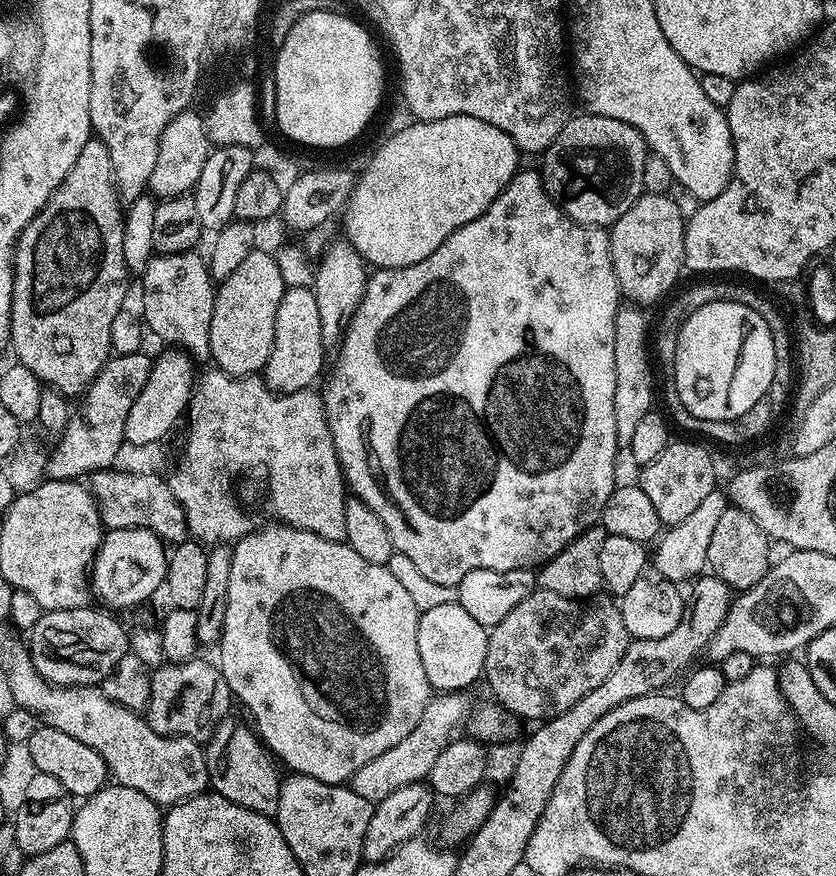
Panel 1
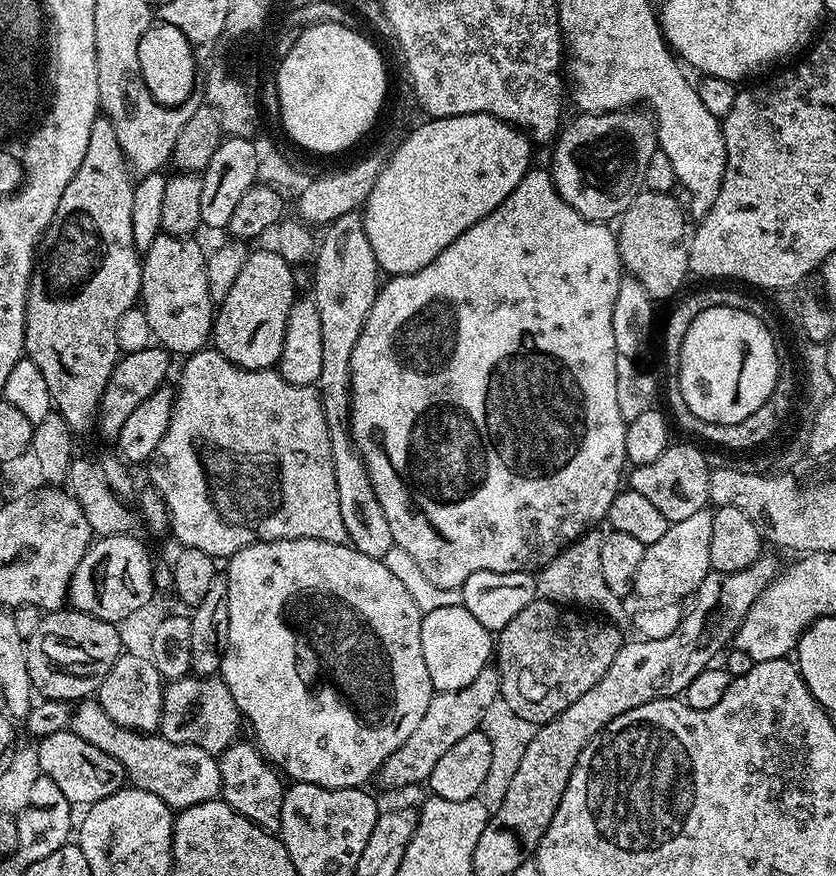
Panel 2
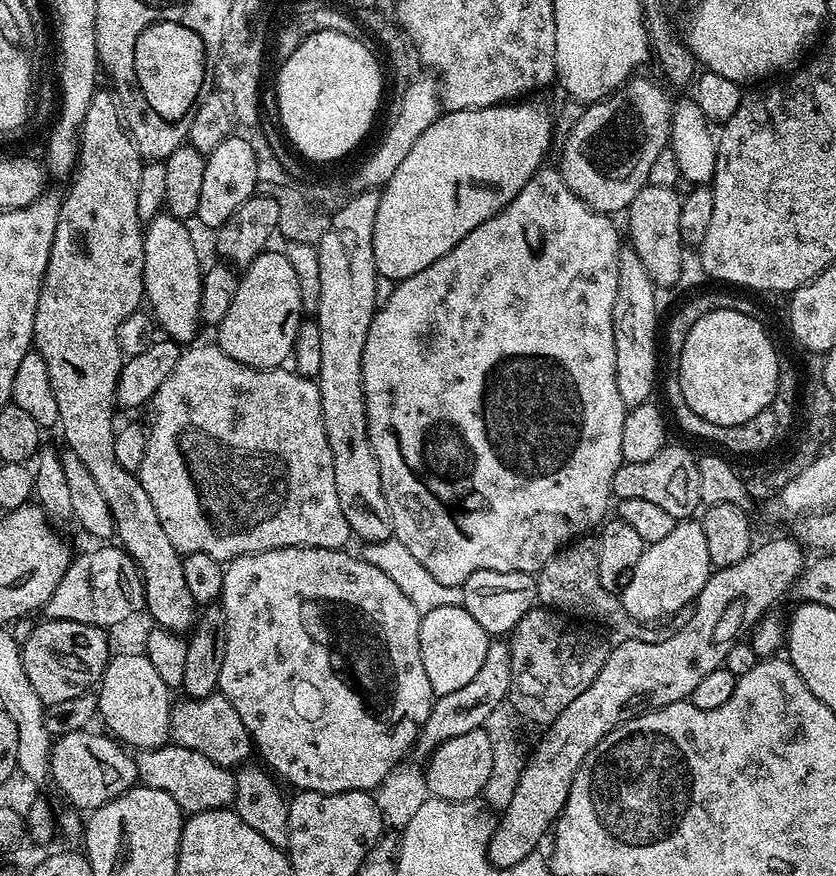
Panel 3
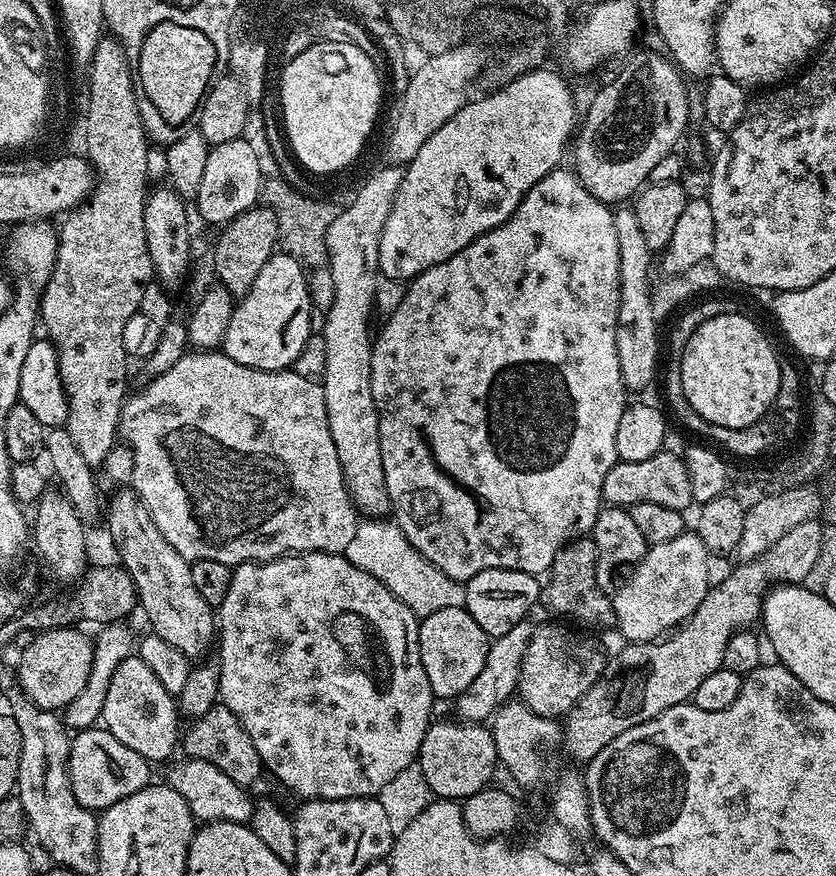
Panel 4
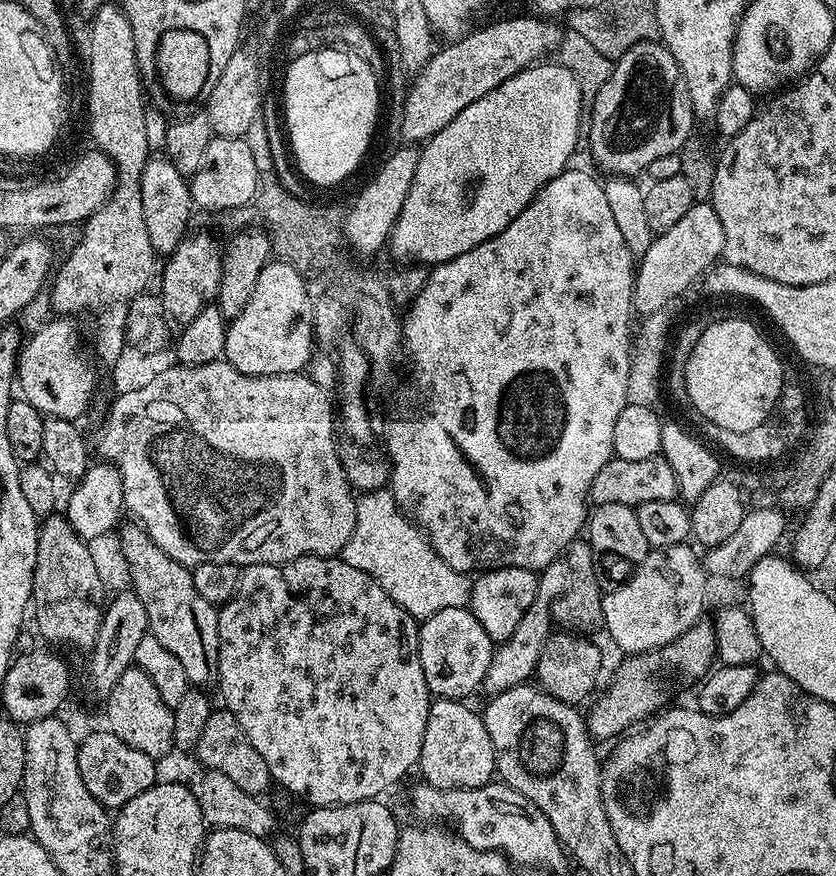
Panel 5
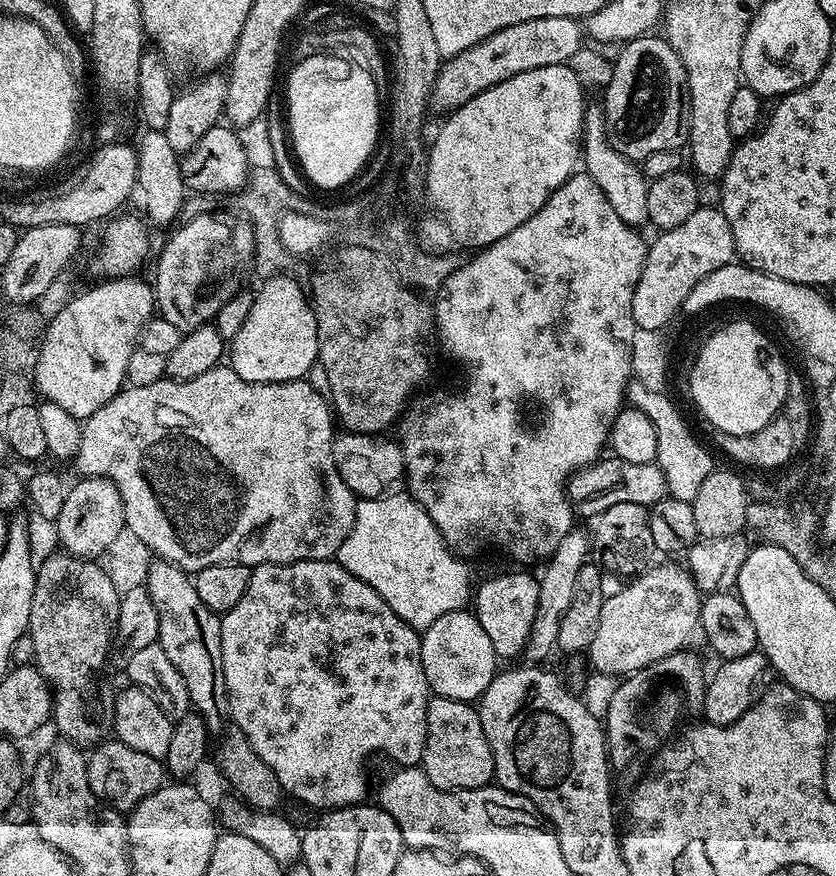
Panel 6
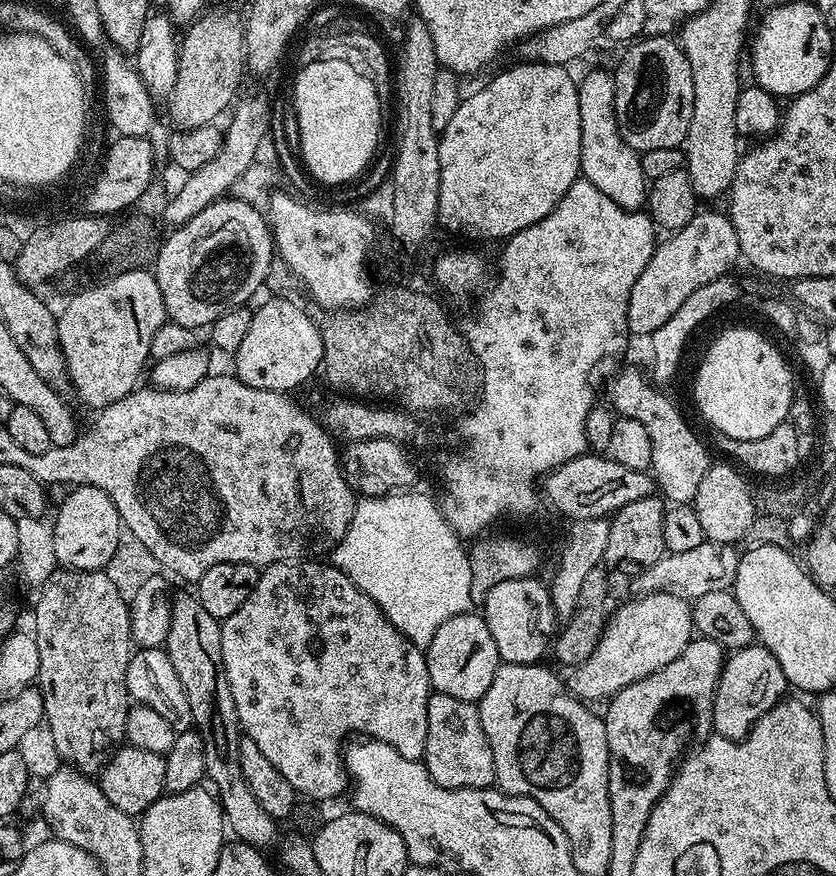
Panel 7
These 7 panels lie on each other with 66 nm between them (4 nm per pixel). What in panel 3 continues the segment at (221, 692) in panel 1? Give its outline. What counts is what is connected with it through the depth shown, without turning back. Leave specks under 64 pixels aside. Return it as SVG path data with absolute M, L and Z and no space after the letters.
M222 694L177 699L171 705L169 734L173 745L198 751L203 757L229 770L243 765L247 761L244 759L254 752L252 737L248 735L242 718L238 718L238 710L234 710L232 703Z

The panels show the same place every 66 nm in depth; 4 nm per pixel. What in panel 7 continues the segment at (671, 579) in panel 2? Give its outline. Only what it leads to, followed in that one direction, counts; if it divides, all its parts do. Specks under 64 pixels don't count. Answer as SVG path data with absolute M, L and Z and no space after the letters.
M646 592L635 598L607 617L597 648L571 673L572 677L567 677L568 690L576 699L607 701L626 686L674 662L694 639L692 606L684 597L674 592Z

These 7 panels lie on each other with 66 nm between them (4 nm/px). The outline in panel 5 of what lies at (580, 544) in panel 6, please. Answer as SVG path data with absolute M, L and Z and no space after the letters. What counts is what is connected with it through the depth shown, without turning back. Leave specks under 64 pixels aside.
M558 558L538 573L534 602L530 602L530 610L526 610L526 614L522 614L522 622L518 622L518 630L514 630L514 634L510 634L510 638L503 641L493 651L492 661L482 685L483 691L486 690L488 694L495 694L502 690L510 690L514 686L531 681L535 677L542 650L546 646L548 637L554 632L552 602L566 591L567 586L567 559Z

